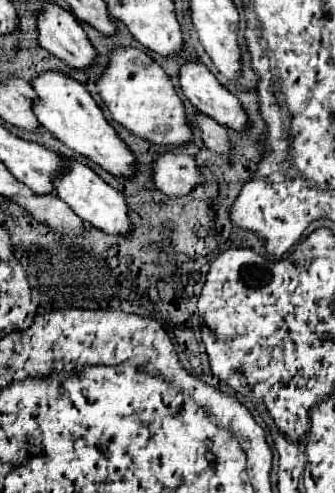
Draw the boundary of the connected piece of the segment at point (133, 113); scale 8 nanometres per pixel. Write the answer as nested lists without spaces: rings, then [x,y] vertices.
[[[135,46],[117,48],[111,54],[109,68],[97,82],[97,88],[113,120],[125,126],[137,138],[149,140],[161,148],[177,148],[193,140],[193,130],[187,122],[187,112],[175,86],[163,68],[143,50]]]

